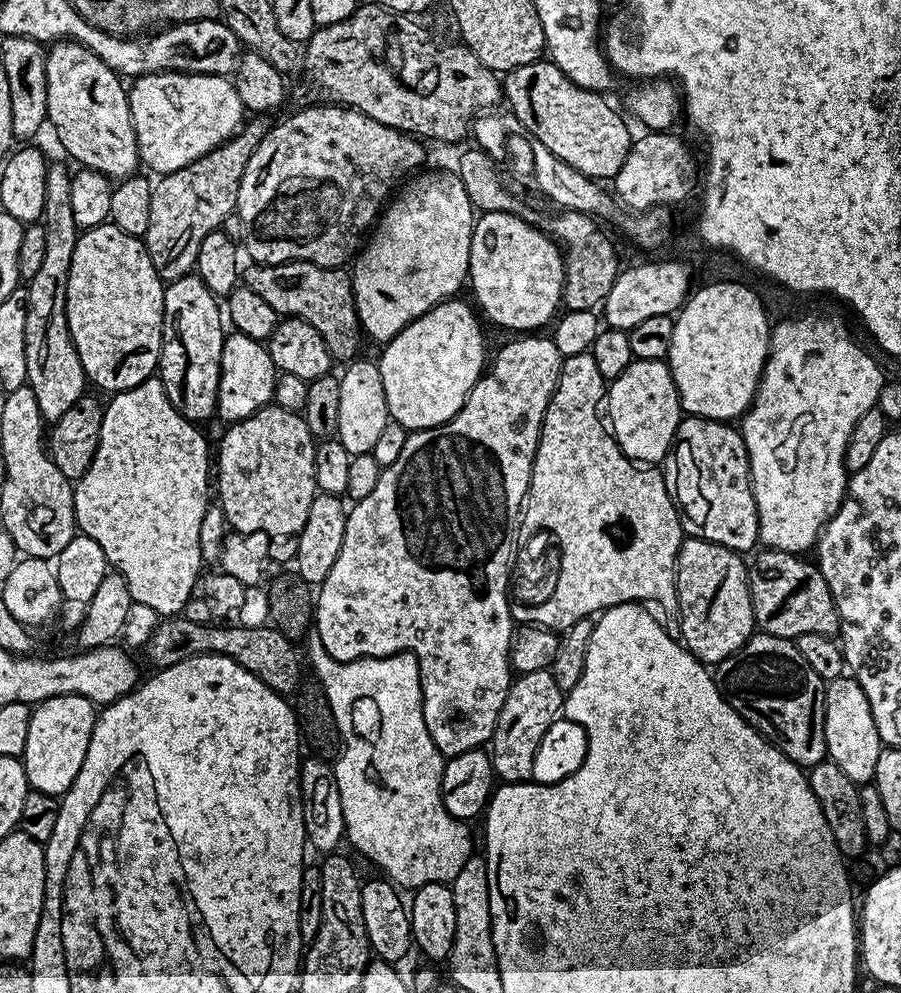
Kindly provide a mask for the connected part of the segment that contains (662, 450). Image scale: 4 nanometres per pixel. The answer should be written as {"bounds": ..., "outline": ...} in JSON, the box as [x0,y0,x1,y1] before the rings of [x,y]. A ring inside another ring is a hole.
{"bounds":[606,360,682,466],"outline":[[[633,360],[622,374],[611,381],[606,388],[606,420],[610,425],[610,431],[616,440],[616,445],[621,448],[633,462],[639,462],[644,466],[656,466],[660,459],[671,453],[676,438],[676,431],[682,419],[680,395],[674,386],[674,378],[670,374],[667,363],[663,360]]]}

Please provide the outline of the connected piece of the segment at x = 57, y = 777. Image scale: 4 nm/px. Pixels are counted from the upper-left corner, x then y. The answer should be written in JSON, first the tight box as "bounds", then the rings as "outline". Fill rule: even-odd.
{"bounds":[22,696,97,798],"outline":[[[55,696],[35,705],[22,757],[29,789],[57,798],[63,796],[70,782],[78,778],[78,770],[82,770],[89,759],[88,747],[92,744],[92,731],[97,731],[97,728],[97,705],[81,696]]]}

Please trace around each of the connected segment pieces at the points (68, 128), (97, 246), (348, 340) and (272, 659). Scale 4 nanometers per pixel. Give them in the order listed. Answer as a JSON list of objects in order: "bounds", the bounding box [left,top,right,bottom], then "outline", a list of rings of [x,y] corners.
[{"bounds":[45,40,141,178],"outline":[[[57,40],[45,55],[47,123],[56,131],[60,144],[77,160],[77,165],[93,168],[109,178],[133,175],[141,163],[140,147],[136,145],[136,131],[130,114],[128,88],[102,58],[90,54],[90,50],[73,40]]]},{"bounds":[66,222,166,394],"outline":[[[111,222],[98,225],[97,228],[90,228],[79,233],[76,245],[74,246],[74,258],[70,262],[70,278],[66,286],[66,318],[70,338],[78,350],[78,358],[84,367],[84,375],[89,381],[92,380],[100,388],[105,388],[108,394],[125,392],[134,386],[138,386],[143,380],[149,379],[157,371],[160,363],[160,346],[164,343],[164,290],[166,284],[154,270],[154,262],[150,262],[150,254],[144,249],[144,241],[139,236],[131,236]]]},{"bounds":[242,260,362,362],"outline":[[[291,260],[285,264],[249,263],[243,269],[242,284],[270,302],[272,309],[281,317],[310,322],[310,326],[322,334],[322,342],[326,342],[333,361],[351,362],[361,355],[362,329],[352,277],[344,271],[343,267],[323,268],[305,260]]]},{"bounds":[144,614,302,695],"outline":[[[182,614],[169,616],[159,622],[161,624],[149,634],[148,645],[144,648],[149,662],[153,664],[151,666],[153,669],[169,668],[174,666],[174,662],[182,662],[186,658],[213,652],[215,656],[225,656],[238,662],[280,695],[293,695],[301,687],[302,666],[295,650],[295,643],[273,625],[244,627],[233,622],[225,628],[214,628],[211,623],[199,624],[187,621]]]}]

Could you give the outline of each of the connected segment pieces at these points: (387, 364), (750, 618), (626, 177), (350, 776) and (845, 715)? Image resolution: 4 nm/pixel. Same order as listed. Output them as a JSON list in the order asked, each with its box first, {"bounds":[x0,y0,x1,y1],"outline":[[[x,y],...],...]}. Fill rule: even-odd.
[{"bounds":[378,299,486,430],"outline":[[[446,299],[436,304],[426,314],[419,316],[417,320],[410,321],[395,338],[383,345],[384,353],[378,356],[389,417],[398,421],[403,428],[409,430],[436,428],[447,420],[453,420],[458,410],[462,410],[470,390],[480,381],[485,371],[486,356],[484,360],[481,317],[474,311],[471,303],[468,305],[466,301],[460,299]]]},{"bounds":[676,536,757,666],"outline":[[[688,536],[680,544],[680,556],[676,559],[676,597],[680,603],[678,636],[684,647],[705,666],[715,666],[730,658],[730,654],[734,654],[757,631],[748,585],[749,565],[746,560],[744,564],[744,560],[745,557],[734,549],[697,536]]]},{"bounds":[614,130,698,212],"outline":[[[648,130],[645,136],[637,135],[633,139],[630,150],[626,156],[626,162],[622,164],[622,170],[614,178],[614,195],[625,209],[634,212],[647,212],[649,208],[662,208],[665,206],[677,206],[692,192],[692,187],[697,187],[698,172],[696,176],[696,160],[692,152],[676,136],[668,136],[664,130]]]},{"bounds":[306,635,474,890],"outline":[[[309,635],[306,643],[308,643],[308,656],[312,659],[312,668],[316,671],[317,678],[315,677],[315,679],[318,681],[319,687],[324,689],[326,698],[330,702],[330,710],[334,710],[336,715],[336,725],[340,728],[344,757],[338,762],[335,761],[334,769],[337,776],[338,793],[341,794],[347,843],[352,843],[362,855],[369,856],[384,871],[381,873],[401,889],[415,890],[426,883],[448,884],[462,870],[463,864],[473,855],[474,849],[472,849],[472,836],[468,833],[469,825],[465,821],[456,820],[452,817],[443,804],[443,794],[440,787],[442,786],[446,757],[438,750],[438,746],[434,746],[434,738],[430,738],[430,730],[426,730],[424,699],[420,689],[420,664],[416,661],[415,654],[413,652],[395,652],[393,656],[383,658],[371,656],[365,660],[335,660],[330,658],[330,654],[326,654],[319,636]]]},{"bounds":[824,674,882,786],"outline":[[[845,674],[827,681],[824,689],[824,729],[828,747],[827,759],[837,764],[842,773],[857,786],[873,783],[882,745],[878,726],[874,726],[870,702],[866,702],[866,694],[855,676]]]}]

